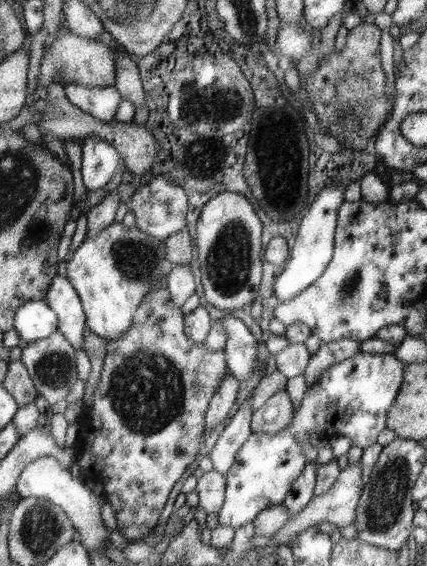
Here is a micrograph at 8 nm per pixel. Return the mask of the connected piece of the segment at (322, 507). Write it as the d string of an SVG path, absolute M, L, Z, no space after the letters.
M349 463L341 471L339 478L335 480L335 484L331 489L327 490L325 494L314 498L301 513L294 515L294 518L287 520L281 526L281 529L272 537L274 543L278 543L274 547L287 546L290 537L294 537L294 535L298 535L298 533L300 534L310 527L317 526L323 523L323 521L335 523L339 528L353 525L356 522L355 508L357 508L357 503L359 502L359 498L361 498L361 492L363 492L364 486L365 483L361 475L360 463L355 463L355 465Z

